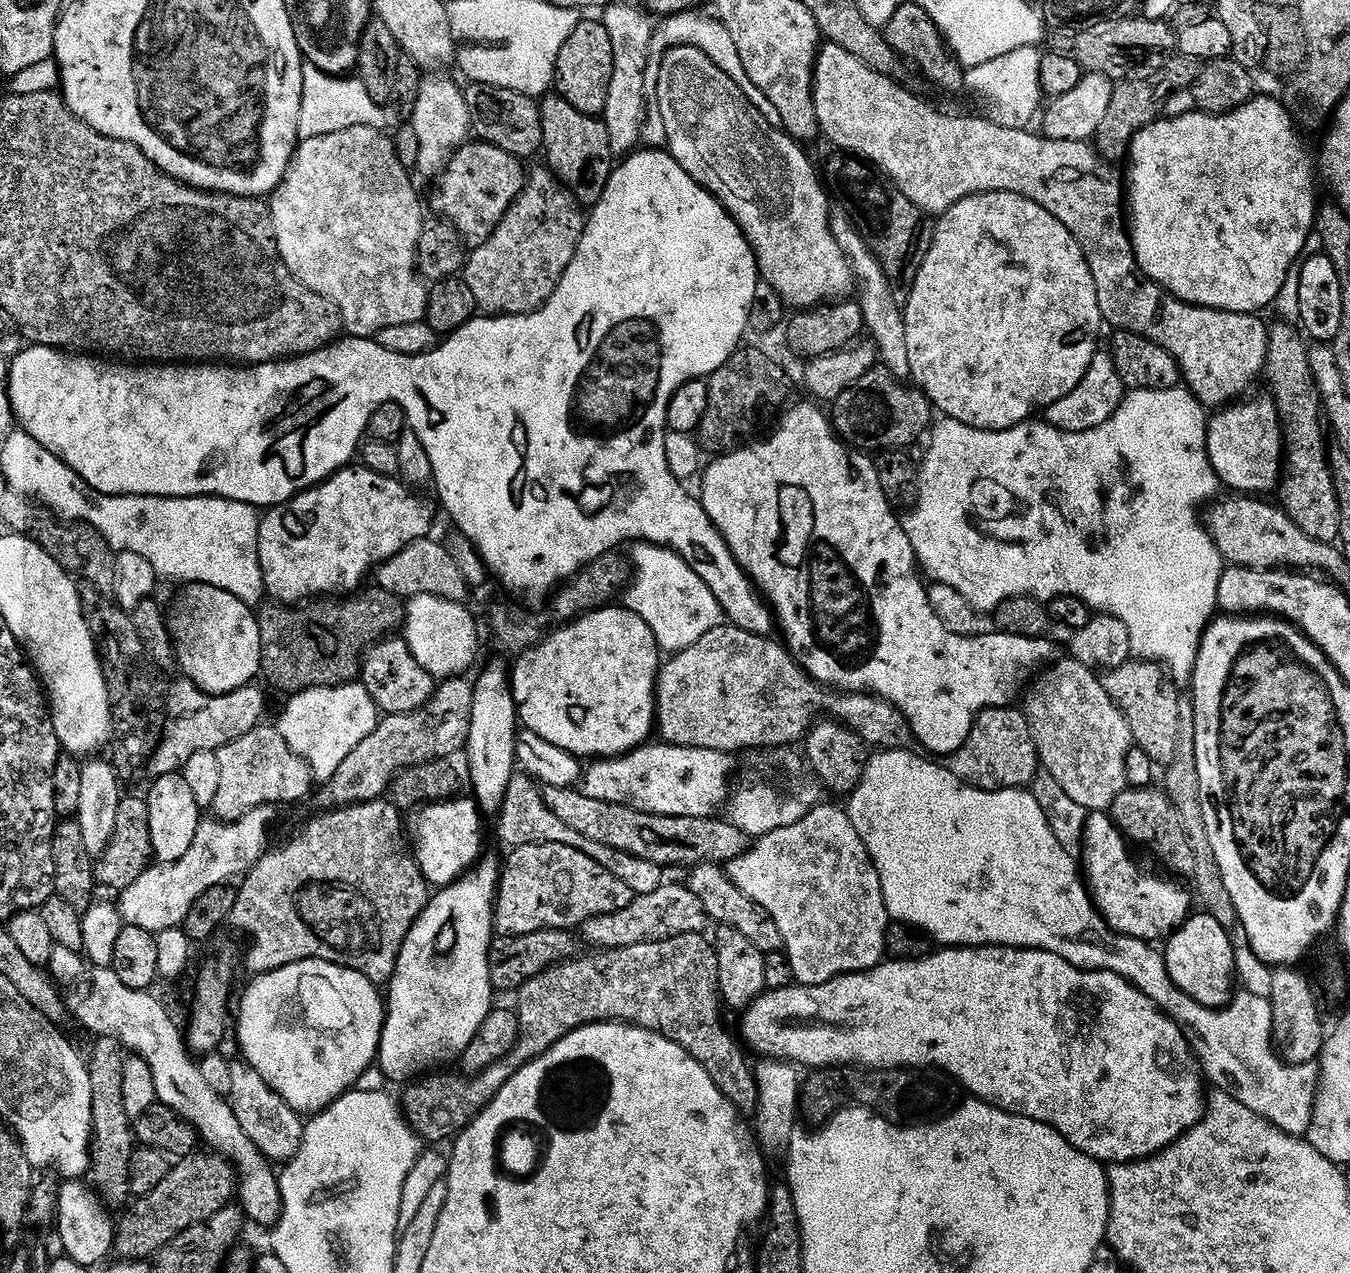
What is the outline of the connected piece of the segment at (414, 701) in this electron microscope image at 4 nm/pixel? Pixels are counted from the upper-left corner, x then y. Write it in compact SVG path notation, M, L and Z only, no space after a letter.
M385 638L372 645L362 661L362 683L381 713L389 716L418 710L436 691L437 681L414 658L403 638Z

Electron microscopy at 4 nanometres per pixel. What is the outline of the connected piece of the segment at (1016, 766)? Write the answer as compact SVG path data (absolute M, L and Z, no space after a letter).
M1019 707L988 708L980 713L976 725L972 727L968 741L956 752L952 753L946 767L957 776L958 779L970 784L974 788L987 788L999 790L1002 788L1023 789L1036 776L1036 771L1041 771L1042 759L1037 748L1036 739L1032 737L1032 727L1028 724L1028 718Z

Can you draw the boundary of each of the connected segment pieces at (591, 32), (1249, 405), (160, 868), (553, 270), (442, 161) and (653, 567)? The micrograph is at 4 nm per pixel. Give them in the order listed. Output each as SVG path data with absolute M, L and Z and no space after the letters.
M588 18L581 19L574 34L570 34L566 46L562 46L562 54L556 63L559 95L569 100L575 108L582 110L588 116L599 117L608 104L613 66L614 46L606 24L599 19L598 21L588 20Z
M1241 399L1217 411L1208 421L1208 457L1220 477L1236 494L1275 493L1286 460L1286 420L1275 399Z
M269 806L246 814L240 820L221 822L215 818L201 823L200 833L194 838L190 850L182 854L172 864L153 863L140 875L138 882L119 893L118 907L123 916L123 923L133 928L141 928L153 934L161 934L168 929L179 929L192 915L192 908L200 896L224 886L231 876L243 877L248 869L253 868L265 852L269 851L268 827L276 820L277 809Z
M544 166L536 173L533 171L528 177L524 193L512 203L491 238L467 257L462 278L470 290L474 290L477 309L494 316L526 316L543 308L578 250L580 239L584 237L585 223L585 209L564 181Z
M428 74L421 79L416 103L411 105L412 120L410 126L418 130L418 162L416 168L448 167L458 149L469 143L468 131L473 131L472 106L469 97L451 80L448 74Z
M640 542L633 548L636 549L630 560L634 565L634 579L623 593L622 600L631 612L638 613L650 625L656 635L656 643L665 653L675 654L694 646L702 634L720 627L720 604L714 598L712 589L704 584L703 576L699 576L687 560L658 544Z

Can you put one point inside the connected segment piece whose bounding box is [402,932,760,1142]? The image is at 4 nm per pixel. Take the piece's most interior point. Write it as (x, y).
(671, 986)

